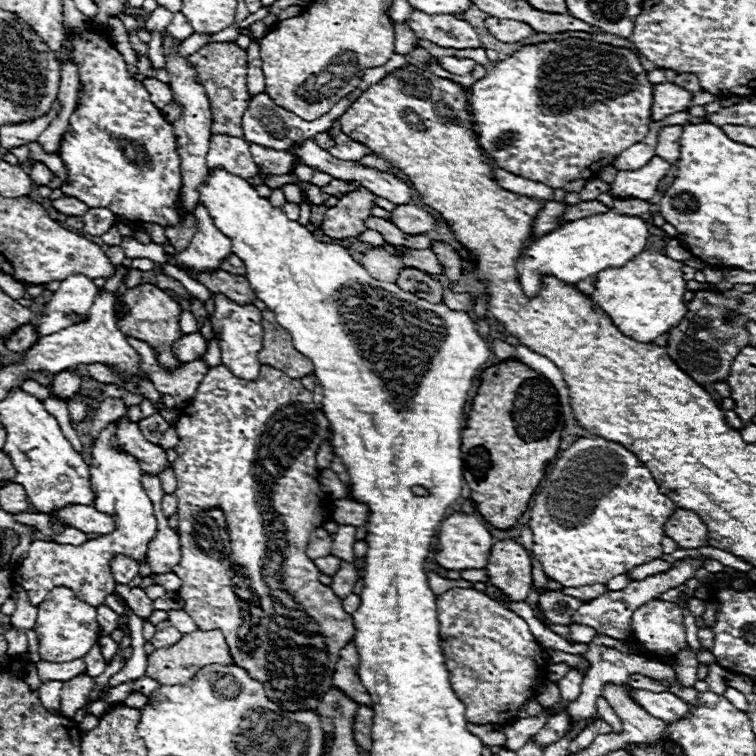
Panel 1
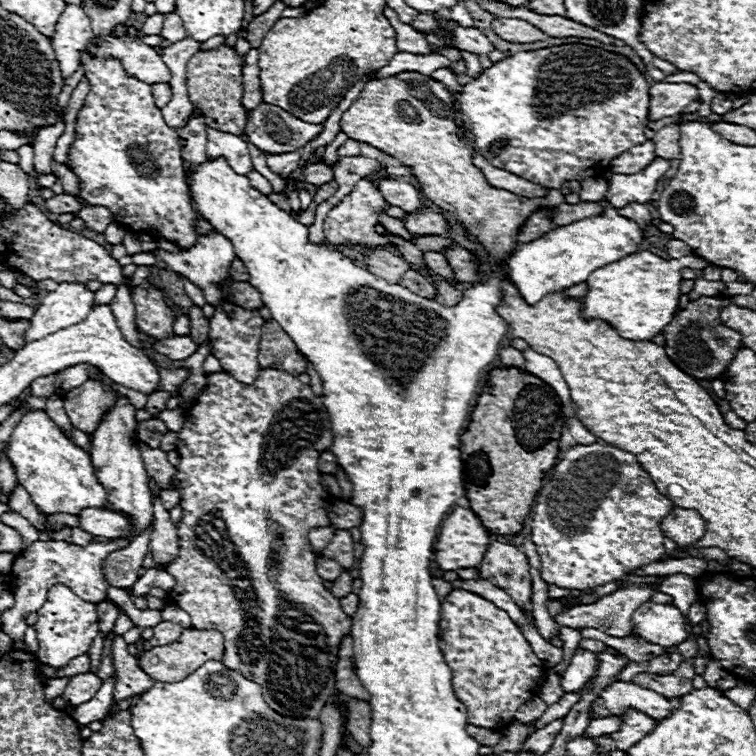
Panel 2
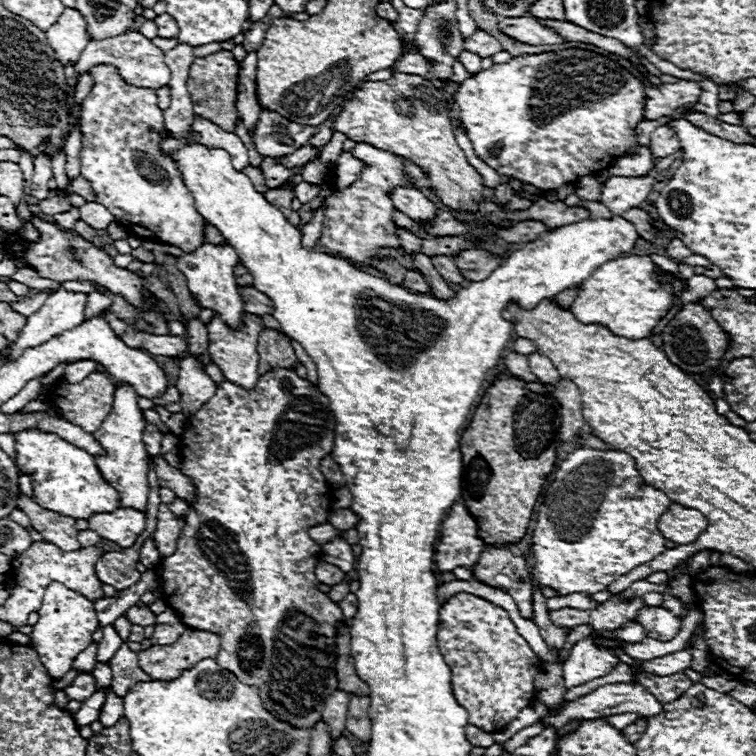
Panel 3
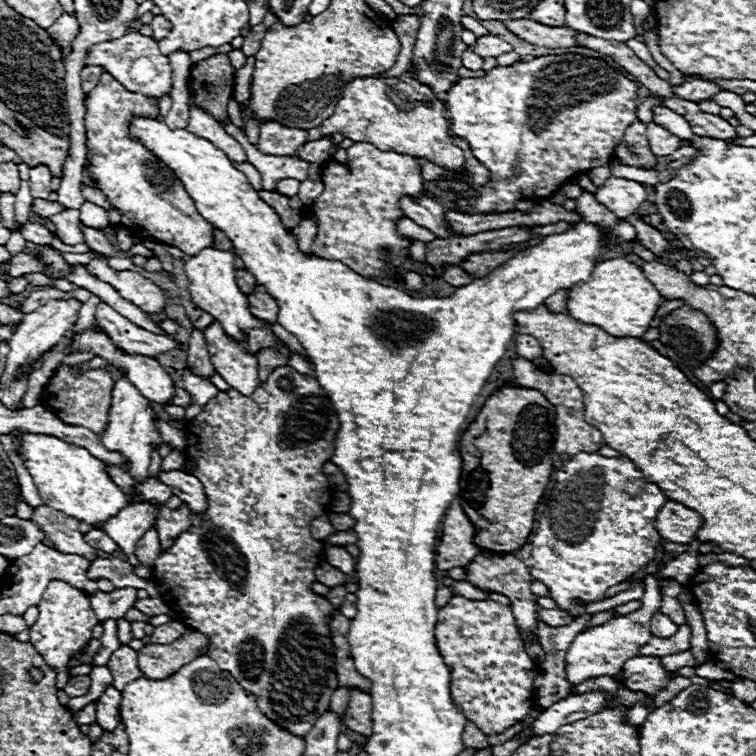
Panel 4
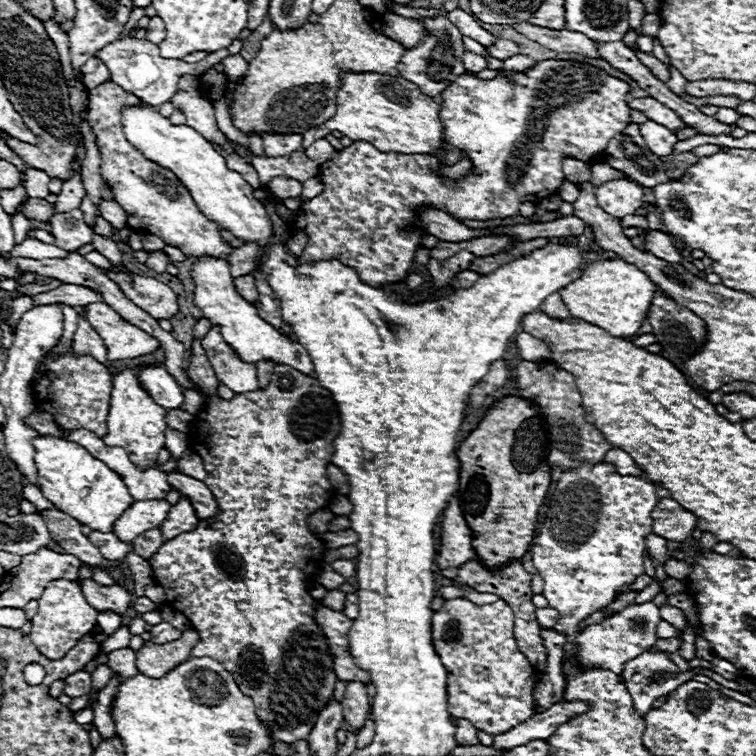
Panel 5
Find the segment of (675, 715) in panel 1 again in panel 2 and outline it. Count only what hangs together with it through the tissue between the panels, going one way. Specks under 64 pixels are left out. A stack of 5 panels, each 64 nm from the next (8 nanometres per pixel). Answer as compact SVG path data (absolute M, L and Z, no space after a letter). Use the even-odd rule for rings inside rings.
M614 682L610 688L604 688L602 696L594 702L594 714L618 716L626 708L636 708L656 720L664 720L672 716L680 708L680 698L664 698L654 690L640 688L632 682Z

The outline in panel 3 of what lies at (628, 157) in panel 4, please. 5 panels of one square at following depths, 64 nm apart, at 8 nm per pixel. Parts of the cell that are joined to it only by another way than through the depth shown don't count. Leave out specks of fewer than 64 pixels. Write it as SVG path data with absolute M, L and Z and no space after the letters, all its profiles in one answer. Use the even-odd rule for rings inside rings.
M660 118L660 120L654 120L654 122L650 122L650 120L644 120L640 126L638 126L638 138L640 138L640 146L648 146L650 144L650 134L658 128L658 126L664 126L666 124L666 120L664 118Z

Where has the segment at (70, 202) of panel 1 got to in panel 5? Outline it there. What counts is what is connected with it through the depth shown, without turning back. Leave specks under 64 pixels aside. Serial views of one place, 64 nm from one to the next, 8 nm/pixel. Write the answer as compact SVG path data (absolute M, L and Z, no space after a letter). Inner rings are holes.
M28 198L26 206L22 210L24 210L24 214L30 220L44 220L44 222L48 222L50 216L54 214L54 204L46 202L46 200L38 200L38 198Z

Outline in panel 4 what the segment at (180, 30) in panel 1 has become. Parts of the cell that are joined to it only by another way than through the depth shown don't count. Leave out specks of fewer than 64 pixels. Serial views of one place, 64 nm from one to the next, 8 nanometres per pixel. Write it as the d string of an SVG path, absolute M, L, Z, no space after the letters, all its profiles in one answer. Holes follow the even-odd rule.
M154 16L154 20L150 22L150 26L152 26L152 30L154 30L154 40L162 40L162 38L166 38L168 34L170 34L170 22L164 18L164 16Z

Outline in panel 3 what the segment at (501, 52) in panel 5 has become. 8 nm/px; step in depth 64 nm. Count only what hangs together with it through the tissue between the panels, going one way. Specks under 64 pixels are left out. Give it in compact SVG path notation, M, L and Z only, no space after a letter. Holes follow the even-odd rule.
M476 30L472 36L464 38L464 50L474 52L474 54L478 54L480 58L488 58L488 56L500 52L502 46L500 46L500 42L498 42L496 38L492 38L490 34L486 34L486 32L482 32L482 30Z

